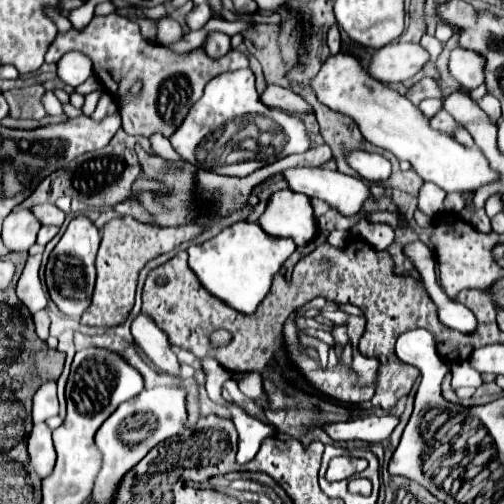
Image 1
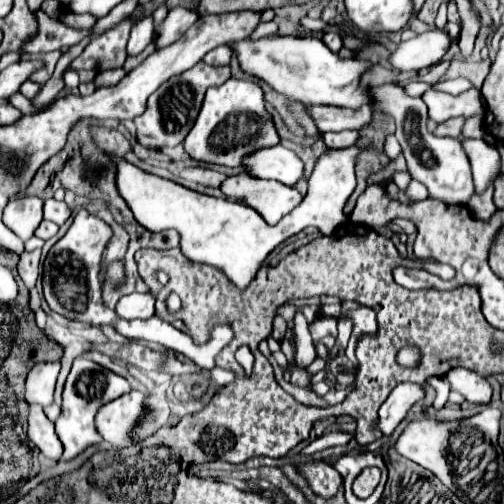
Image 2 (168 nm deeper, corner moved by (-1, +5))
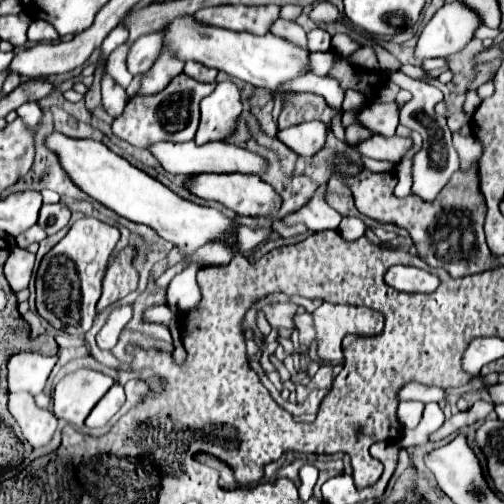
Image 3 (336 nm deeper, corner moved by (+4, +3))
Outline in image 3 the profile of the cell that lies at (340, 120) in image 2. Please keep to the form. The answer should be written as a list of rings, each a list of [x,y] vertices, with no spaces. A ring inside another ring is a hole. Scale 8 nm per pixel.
[[[371,102],[367,104],[367,108],[363,108],[357,114],[357,118],[359,118],[359,124],[367,126],[375,134],[393,136],[399,124],[399,106],[395,102],[389,102],[389,104]]]

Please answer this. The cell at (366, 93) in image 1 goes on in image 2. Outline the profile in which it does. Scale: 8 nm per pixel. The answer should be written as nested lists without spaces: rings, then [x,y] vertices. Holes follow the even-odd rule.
[[[266,36],[262,40],[242,40],[230,44],[238,54],[242,70],[264,80],[276,92],[296,100],[310,104],[330,104],[358,110],[360,106],[370,106],[374,114],[382,114],[384,110],[372,98],[372,88],[362,84],[362,76],[372,68],[368,60],[362,58],[340,58],[320,38],[314,36]]]

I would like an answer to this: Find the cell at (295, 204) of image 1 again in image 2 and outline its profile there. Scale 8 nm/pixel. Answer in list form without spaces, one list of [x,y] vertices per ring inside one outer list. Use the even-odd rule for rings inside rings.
[[[248,174],[226,178],[222,182],[222,192],[228,198],[244,200],[244,204],[252,206],[268,224],[278,224],[304,198],[296,188],[272,180],[252,178]]]

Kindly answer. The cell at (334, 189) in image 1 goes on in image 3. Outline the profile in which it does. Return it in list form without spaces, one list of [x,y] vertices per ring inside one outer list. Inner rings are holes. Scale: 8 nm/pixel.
[[[193,140],[191,142],[183,142],[183,144],[175,144],[175,142],[155,142],[149,144],[147,150],[155,156],[155,160],[171,174],[183,174],[183,176],[191,176],[191,174],[201,174],[201,172],[243,172],[243,174],[261,174],[261,170],[265,168],[265,160],[259,158],[253,152],[247,152],[239,146],[233,144],[225,144],[225,142],[207,142],[197,146]]]

